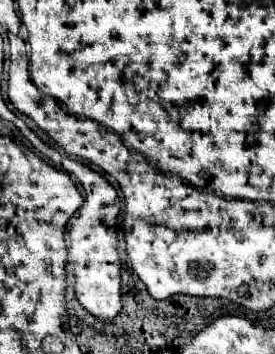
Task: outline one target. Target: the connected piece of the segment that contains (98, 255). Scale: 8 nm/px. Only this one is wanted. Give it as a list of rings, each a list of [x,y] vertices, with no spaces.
[[[46,144],[46,156],[56,162],[58,168],[66,170],[70,176],[74,176],[84,192],[86,200],[80,208],[80,214],[76,214],[68,224],[68,250],[70,250],[70,264],[74,270],[74,288],[78,302],[96,318],[112,320],[122,310],[120,304],[120,258],[118,258],[118,230],[110,230],[118,226],[118,214],[120,214],[120,200],[112,184],[108,184],[98,172],[88,168],[86,164],[72,160],[52,146]]]

